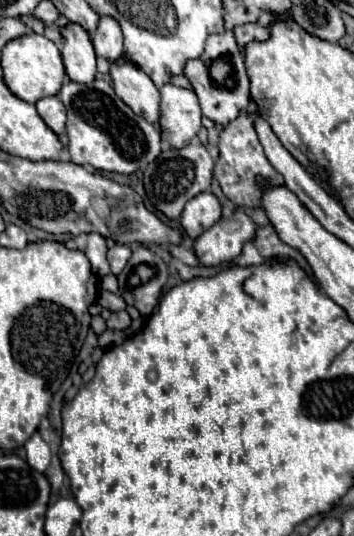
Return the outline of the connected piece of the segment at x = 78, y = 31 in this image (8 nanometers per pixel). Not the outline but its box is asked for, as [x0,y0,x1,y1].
[57,22,97,82]

